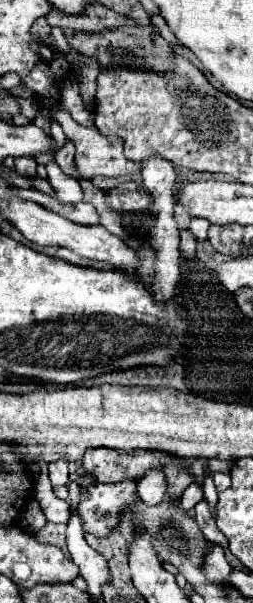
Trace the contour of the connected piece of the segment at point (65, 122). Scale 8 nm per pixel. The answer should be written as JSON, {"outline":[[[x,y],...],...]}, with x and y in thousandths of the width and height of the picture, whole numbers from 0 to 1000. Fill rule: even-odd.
{"outline":[[[249,179],[209,182],[202,199],[217,199],[257,226],[289,239],[296,239],[296,275],[304,282],[336,292],[336,295],[368,295],[368,292],[423,292],[423,295],[494,295],[510,289],[542,289],[557,285],[557,269],[518,269],[494,262],[486,255],[486,232],[470,226],[439,226],[439,222],[399,222],[383,212],[344,212],[304,206],[281,189]]]}

